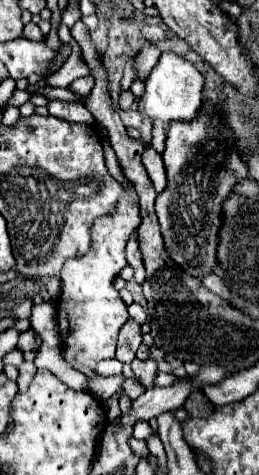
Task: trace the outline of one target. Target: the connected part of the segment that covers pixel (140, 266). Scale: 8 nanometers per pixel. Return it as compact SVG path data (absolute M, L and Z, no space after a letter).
M136 235L126 245L126 261L134 269L134 279L138 283L142 283L146 273L144 273L144 263L142 263L142 255L140 255L140 249L138 249L138 237Z

